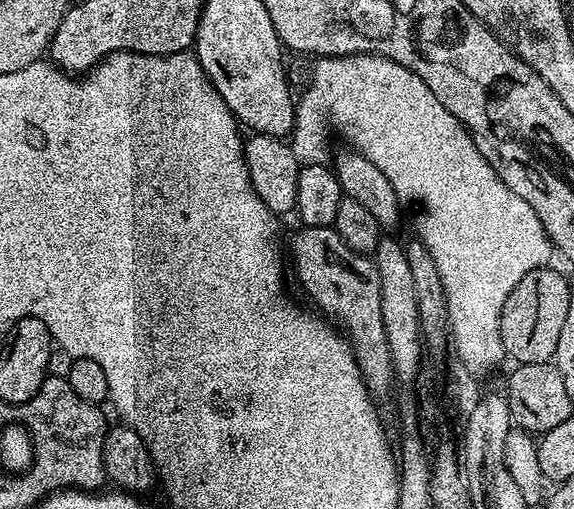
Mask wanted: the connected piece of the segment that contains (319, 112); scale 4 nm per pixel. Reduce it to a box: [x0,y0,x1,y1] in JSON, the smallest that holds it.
[296,54,552,332]

